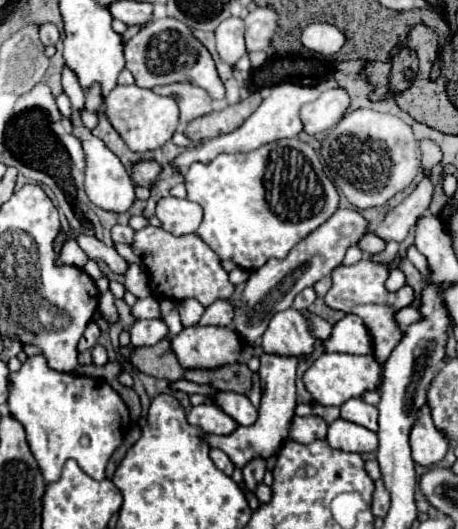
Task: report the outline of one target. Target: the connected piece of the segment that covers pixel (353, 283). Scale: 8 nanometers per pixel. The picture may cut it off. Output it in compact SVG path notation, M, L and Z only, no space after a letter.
M369 258L359 260L357 264L351 266L337 266L331 272L333 278L333 286L331 290L325 294L325 304L335 308L335 310L343 310L343 312L351 312L361 316L367 322L367 328L371 330L371 336L375 338L375 358L383 364L383 358L387 358L387 354L391 354L391 350L395 348L395 342L399 342L399 338L403 336L401 328L393 322L393 314L403 308L409 306L413 300L413 290L409 286L403 286L399 292L389 294L385 290L385 280L387 280L389 270L381 264L371 262Z

